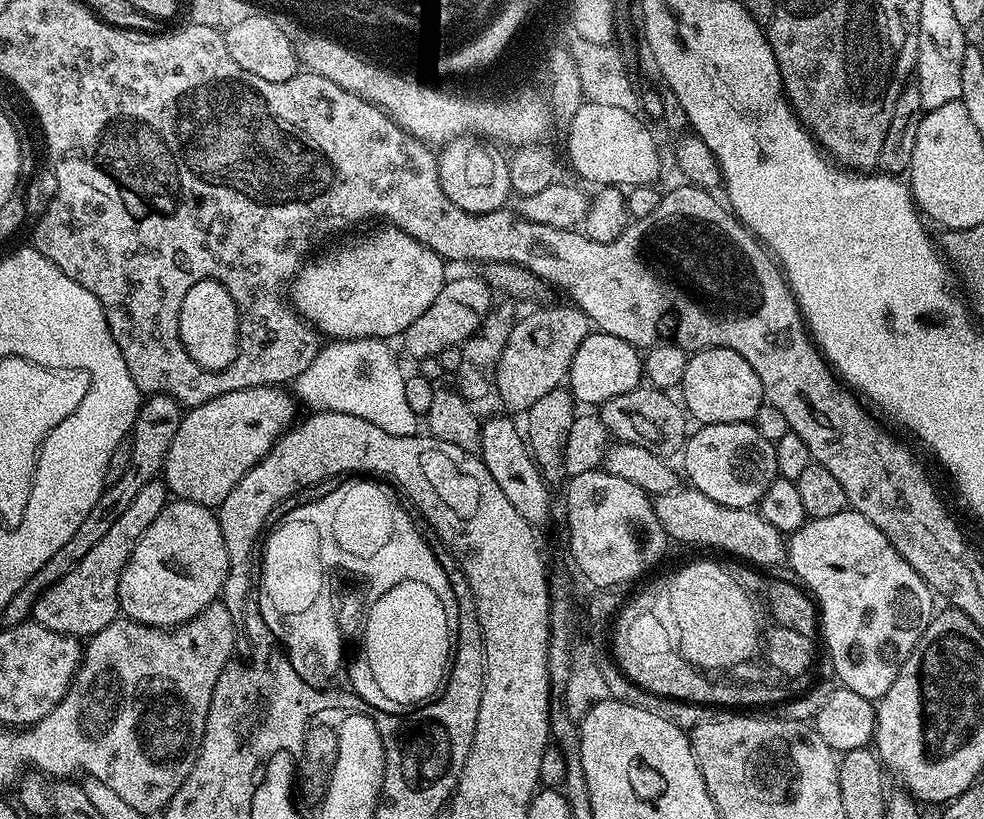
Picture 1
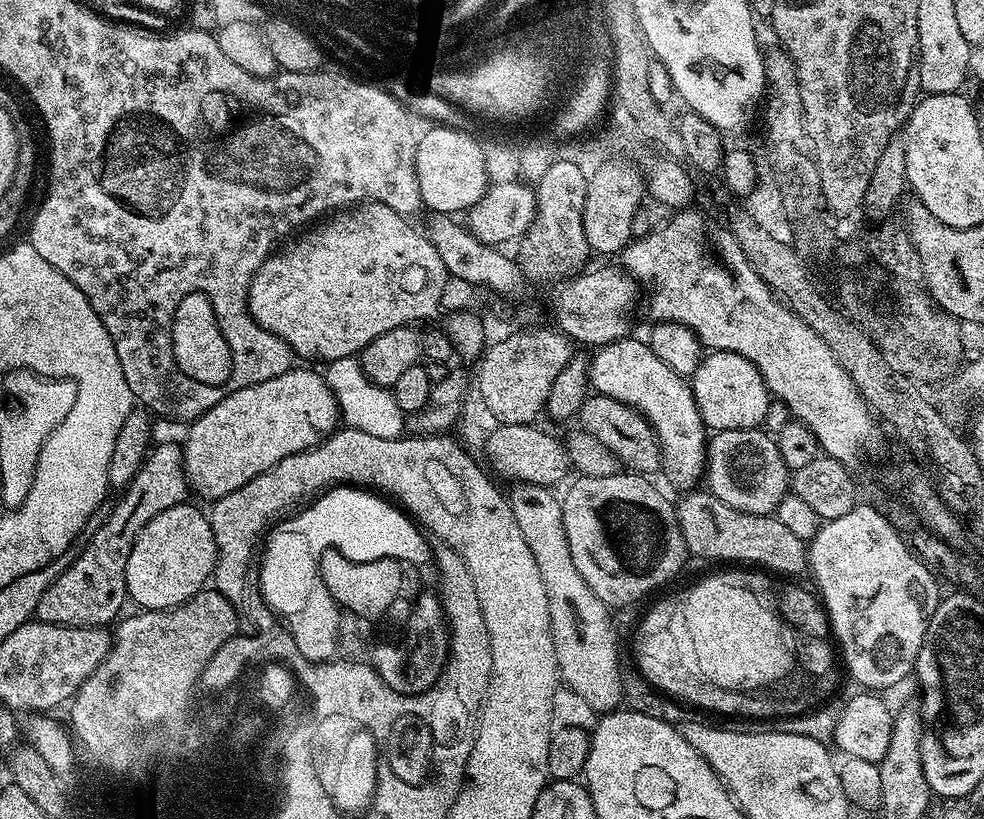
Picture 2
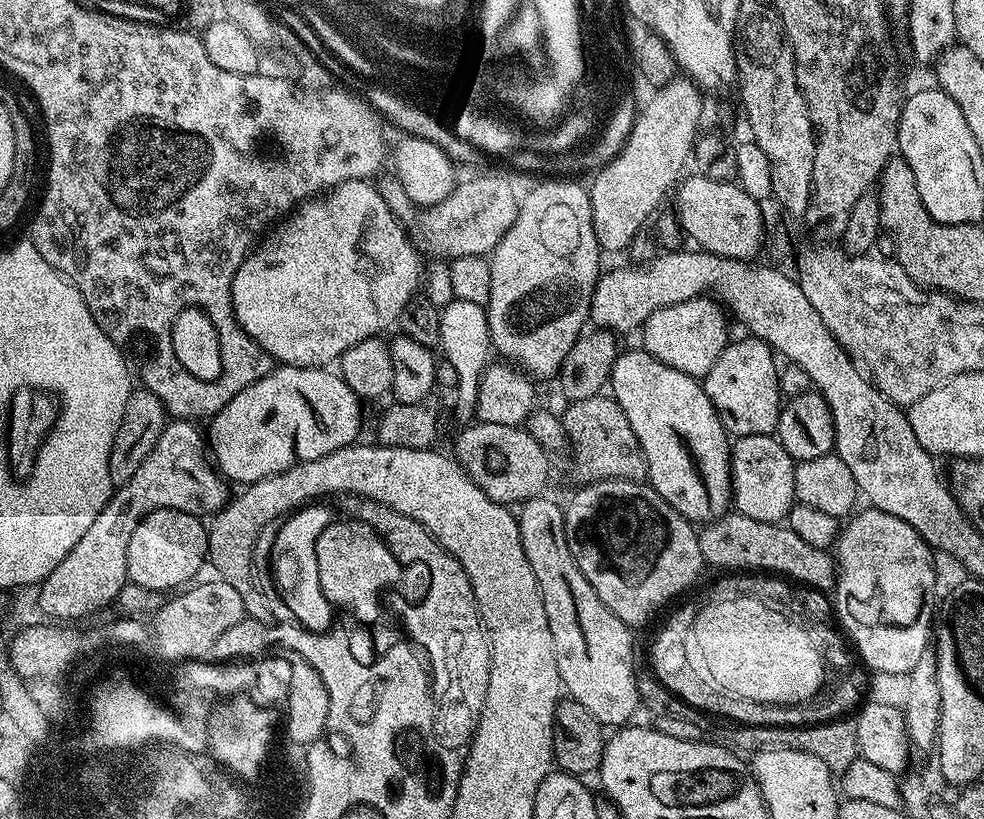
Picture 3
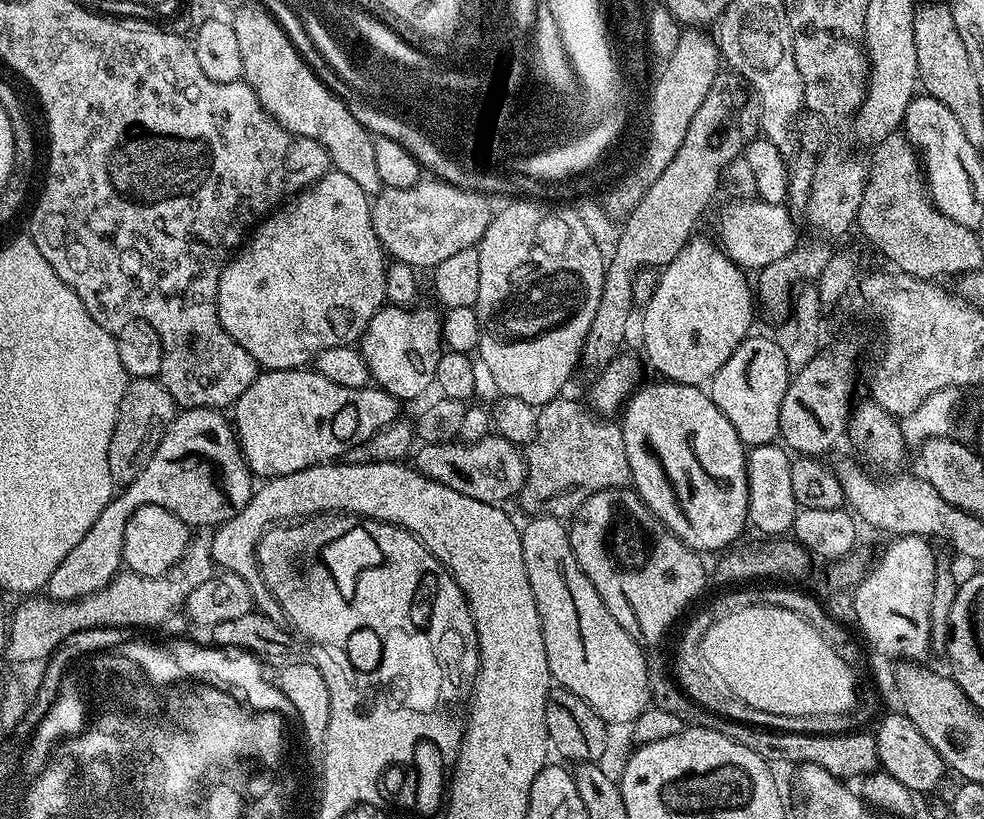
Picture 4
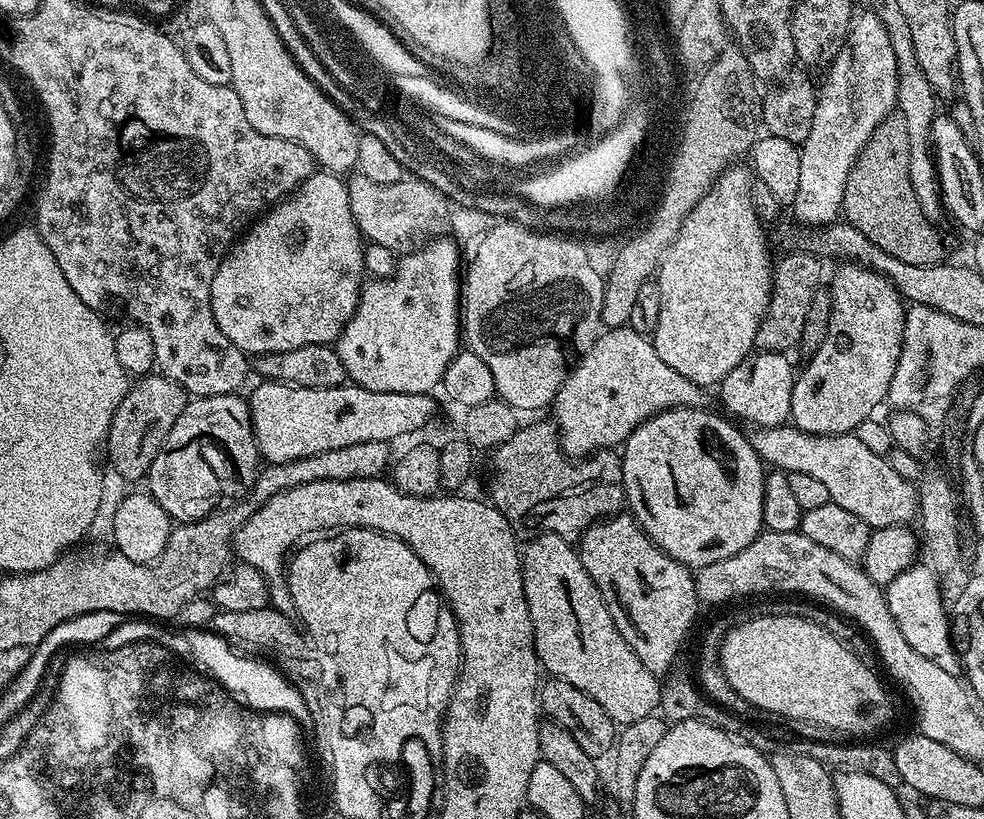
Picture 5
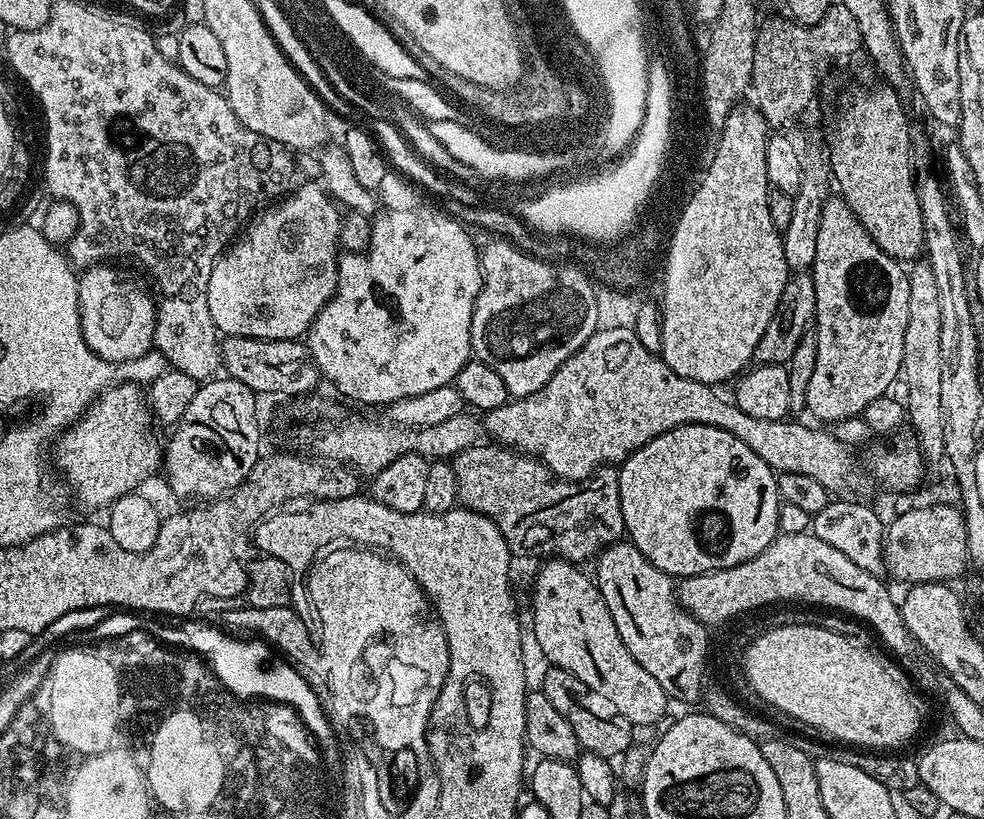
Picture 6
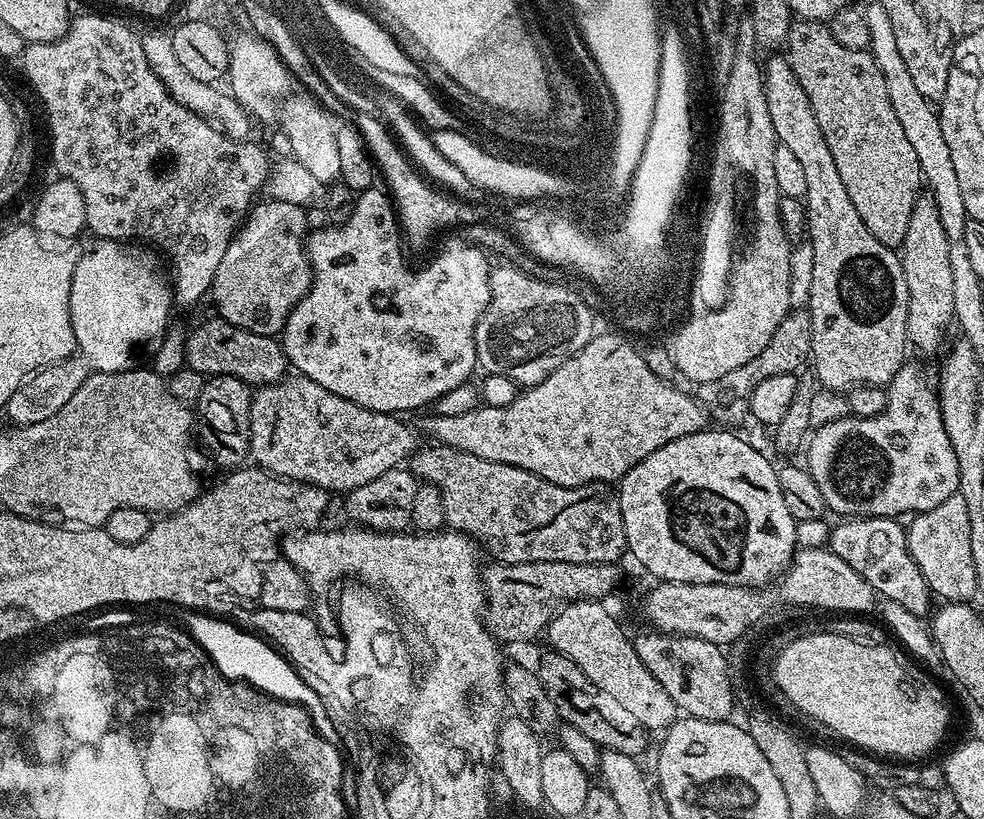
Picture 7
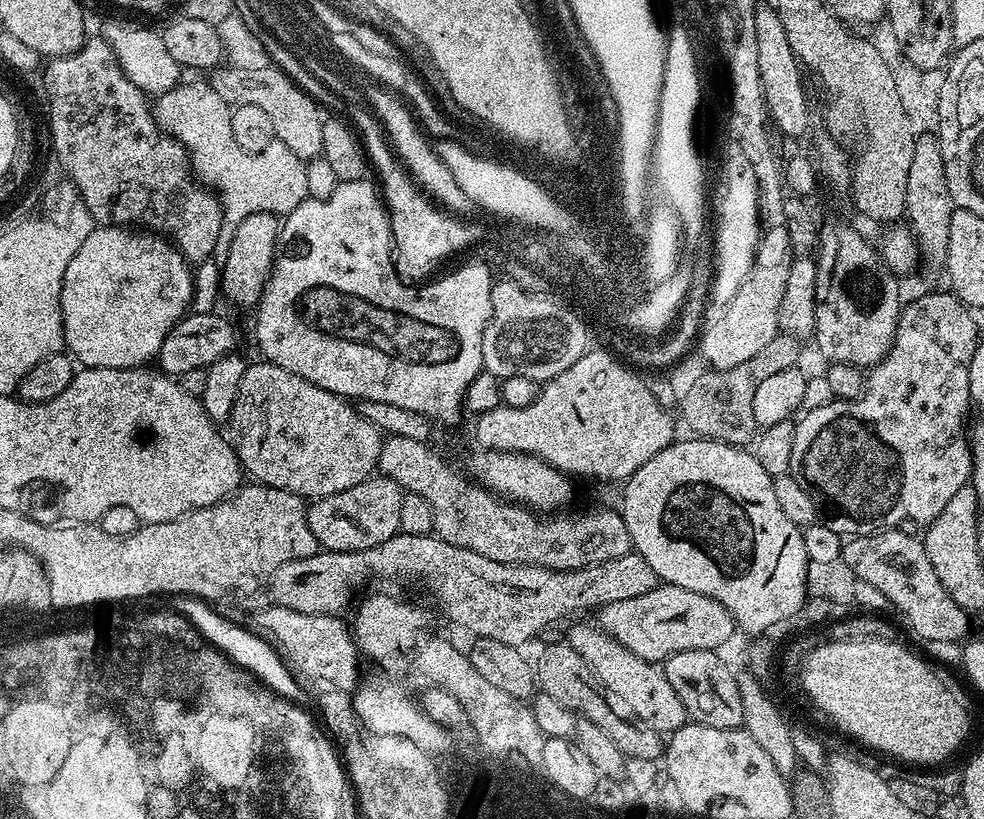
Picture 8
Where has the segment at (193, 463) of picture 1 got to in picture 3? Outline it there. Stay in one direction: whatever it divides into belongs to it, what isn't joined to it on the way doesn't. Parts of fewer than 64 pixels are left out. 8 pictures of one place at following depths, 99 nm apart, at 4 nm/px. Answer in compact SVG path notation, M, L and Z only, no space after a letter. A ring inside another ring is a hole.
M293 364L273 367L266 378L258 378L254 386L238 390L238 394L234 394L234 398L222 406L218 415L211 417L207 425L209 428L206 428L206 444L216 471L225 481L233 485L240 484L239 486L257 484L276 472L293 468L295 464L326 458L326 454L355 444L361 439L360 427L364 424L364 416L360 413L362 401L354 394L354 390L350 390L350 386L346 386L339 374L328 371L332 370L327 367L303 368Z

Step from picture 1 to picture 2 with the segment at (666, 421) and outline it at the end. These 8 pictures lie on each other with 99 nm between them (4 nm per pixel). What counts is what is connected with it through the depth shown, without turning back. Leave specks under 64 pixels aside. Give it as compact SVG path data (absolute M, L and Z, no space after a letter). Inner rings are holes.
M592 394L584 401L579 410L579 427L585 432L594 434L606 450L610 450L620 460L625 469L631 470L645 478L652 478L661 471L660 442L656 431L641 412L636 412L630 406L618 402L609 396Z

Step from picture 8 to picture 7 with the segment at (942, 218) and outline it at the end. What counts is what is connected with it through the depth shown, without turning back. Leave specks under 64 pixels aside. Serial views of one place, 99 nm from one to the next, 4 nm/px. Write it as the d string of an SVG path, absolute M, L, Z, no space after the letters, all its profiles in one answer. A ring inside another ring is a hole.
M930 194L917 196L898 255L902 274L906 274L908 344L924 354L932 354L939 348L948 323L951 325L954 320L954 270L950 270L950 242L946 238L946 229Z

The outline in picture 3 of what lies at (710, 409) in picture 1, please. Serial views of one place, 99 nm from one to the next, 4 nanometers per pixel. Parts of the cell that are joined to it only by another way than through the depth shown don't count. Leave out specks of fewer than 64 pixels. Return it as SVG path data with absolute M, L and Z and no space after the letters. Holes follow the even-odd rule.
M733 339L718 354L718 362L710 366L702 386L724 424L725 432L733 437L770 436L775 433L782 407L780 376L776 373L776 360L771 348L762 340Z

